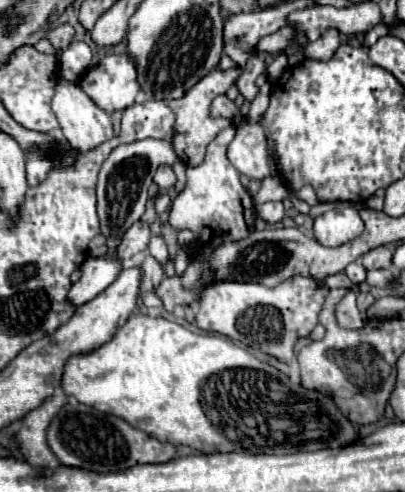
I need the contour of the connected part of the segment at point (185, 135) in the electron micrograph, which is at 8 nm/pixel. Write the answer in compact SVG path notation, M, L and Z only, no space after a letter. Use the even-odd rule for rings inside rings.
M228 69L228 71L212 71L208 73L200 83L196 83L196 87L192 87L192 91L188 91L188 95L184 95L184 99L176 99L176 103L170 103L172 111L176 113L176 135L174 135L174 151L178 153L178 157L188 163L188 167L198 167L204 161L204 153L208 143L218 135L218 131L222 131L224 127L230 125L228 119L224 117L212 117L210 115L210 105L214 101L214 97L224 95L240 77L242 69Z

